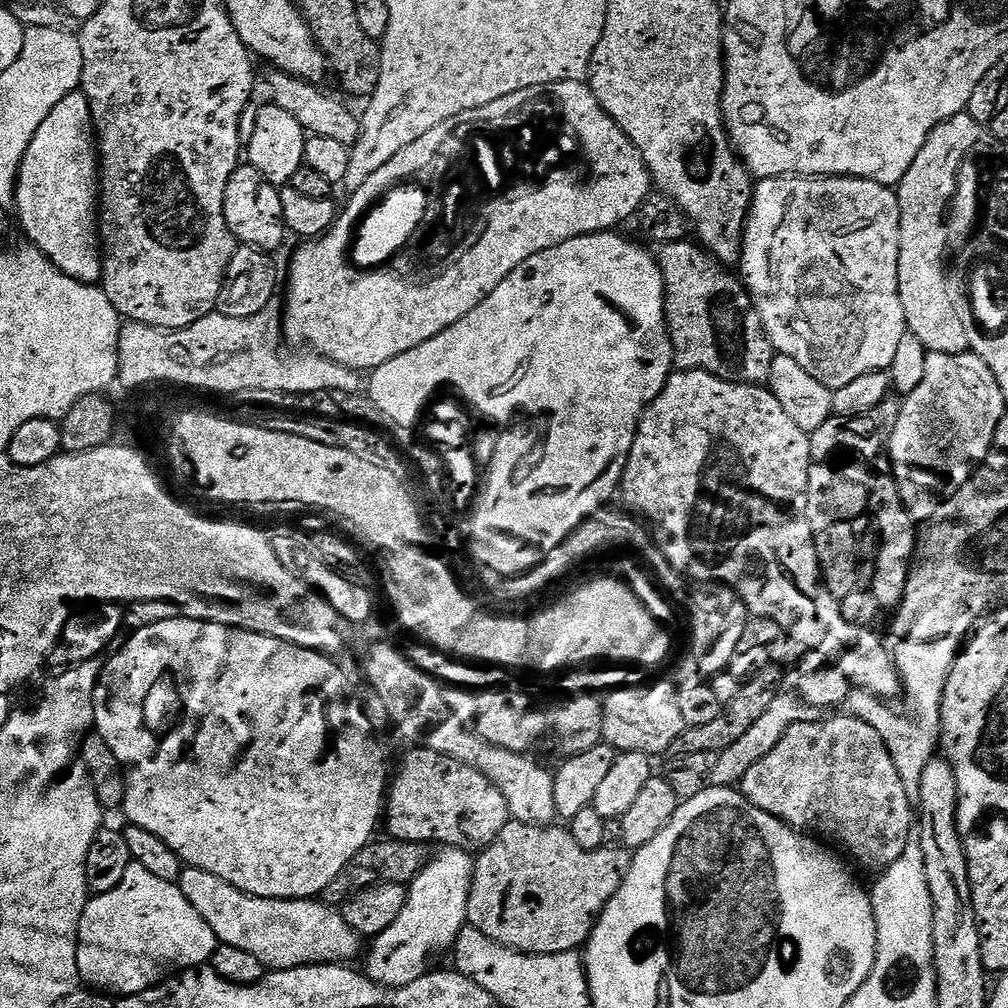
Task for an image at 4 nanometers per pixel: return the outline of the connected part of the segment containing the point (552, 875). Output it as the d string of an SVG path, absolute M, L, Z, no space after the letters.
M509 819L507 826L502 830L502 834L498 834L498 838L494 838L494 842L486 849L483 849L475 857L474 871L472 873L472 889L470 890L470 898L468 899L468 924L471 927L482 930L482 934L486 934L486 938L494 938L494 942L498 942L507 948L513 948L519 952L526 954L562 954L563 952L574 952L583 949L589 938L597 920L600 919L600 913L610 902L610 898L614 898L614 894L618 894L618 890L622 886L622 882L626 878L626 874L632 865L633 853L624 846L605 846L598 850L584 850L582 846L578 846L578 842L574 842L571 831L567 827L556 828L557 826L537 826L534 824L523 824L514 819Z

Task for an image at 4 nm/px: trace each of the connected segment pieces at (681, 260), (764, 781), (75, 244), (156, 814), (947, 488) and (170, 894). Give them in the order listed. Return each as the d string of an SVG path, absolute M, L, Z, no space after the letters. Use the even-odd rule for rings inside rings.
M689 242L661 243L654 252L663 274L664 320L671 336L673 365L679 371L712 373L737 384L767 383L776 351L747 288L715 256Z
M848 714L836 716L833 720L823 720L815 724L789 724L783 729L779 733L780 741L757 764L752 764L745 770L744 781L738 784L739 791L743 792L750 802L754 802L754 806L758 806L760 810L766 810L768 814L774 814L776 818L786 822L796 831L811 834L832 846L840 843L862 867L869 868L872 874L879 874L894 862L898 862L898 858L902 858L902 850L906 850L906 842L914 831L914 800L913 797L912 800L908 797L909 785L898 774L898 766L894 766L894 758L890 750L886 750L886 742L882 742L881 736L872 727L866 726L866 722Z
M83 91L66 94L38 126L16 179L14 209L27 239L70 278L96 284L104 274L98 201L100 161L90 102Z
M187 618L167 620L133 632L127 638L128 641L125 639L119 645L120 652L113 651L107 657L104 675L100 678L100 686L96 689L94 698L95 731L99 732L102 738L106 738L106 746L110 746L110 750L114 750L114 758L118 758L118 762L124 767L126 794L122 812L123 815L128 815L127 823L142 826L142 830L150 830L150 834L158 834L158 838L162 838L162 842L166 842L166 846L170 846L170 850L174 850L174 854L178 854L178 858L187 867L206 870L206 874L214 874L214 878L222 878L222 882L230 882L230 886L251 896L274 898L275 900L311 900L319 897L326 890L326 886L330 886L330 882L334 882L334 878L338 878L338 874L342 874L342 870L352 861L354 854L358 854L358 850L362 850L367 844L373 843L374 837L377 835L377 833L375 834L376 827L379 824L381 827L382 824L382 813L386 808L386 797L390 787L390 772L388 776L388 764L384 761L384 752L380 749L379 742L376 741L377 733L372 730L370 722L366 720L366 714L363 713L363 708L354 695L353 685L348 685L347 674L332 661L335 659L331 655L315 652L302 646L294 646L290 642L282 642L273 636L247 632L241 628L231 628L209 620L189 620Z
M969 350L962 354L929 352L926 358L926 375L918 390L903 397L900 413L894 418L892 436L886 440L886 456L892 461L890 475L898 482L902 502L910 510L913 520L926 522L948 497L971 478L976 469L984 463L994 442L994 434L1006 414L1006 397L1000 389L1000 380L994 378L992 365Z
M134 862L114 890L93 895L84 908L78 970L89 989L115 997L137 996L188 968L207 965L217 947L214 930L190 906L179 884L162 882L146 866Z

